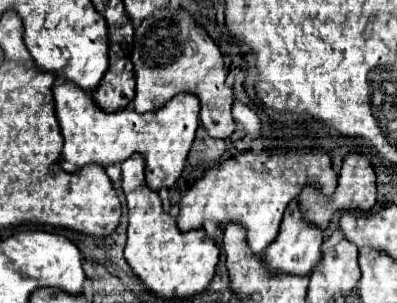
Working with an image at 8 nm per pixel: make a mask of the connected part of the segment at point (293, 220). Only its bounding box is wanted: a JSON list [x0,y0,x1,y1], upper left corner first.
[264,199,324,275]

